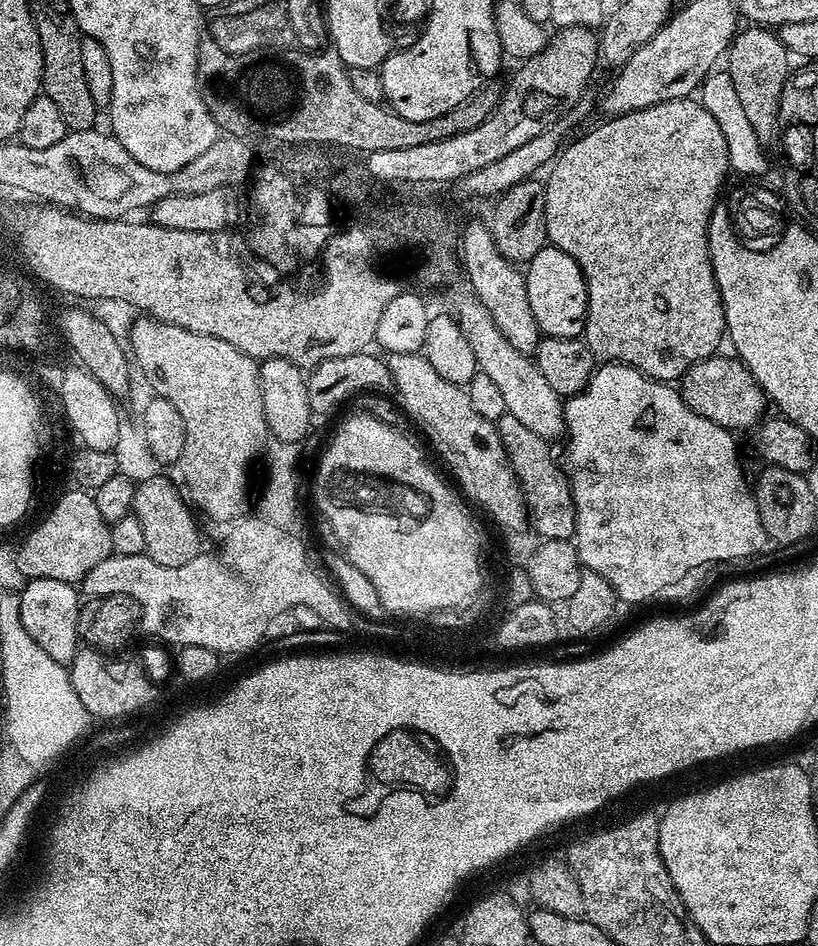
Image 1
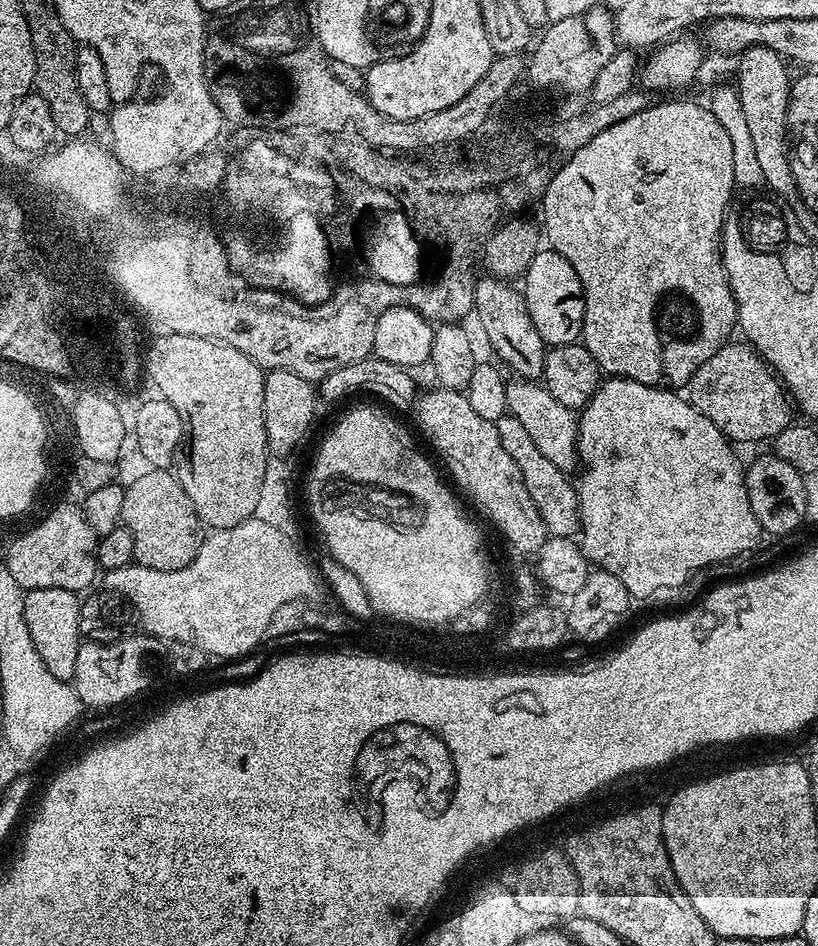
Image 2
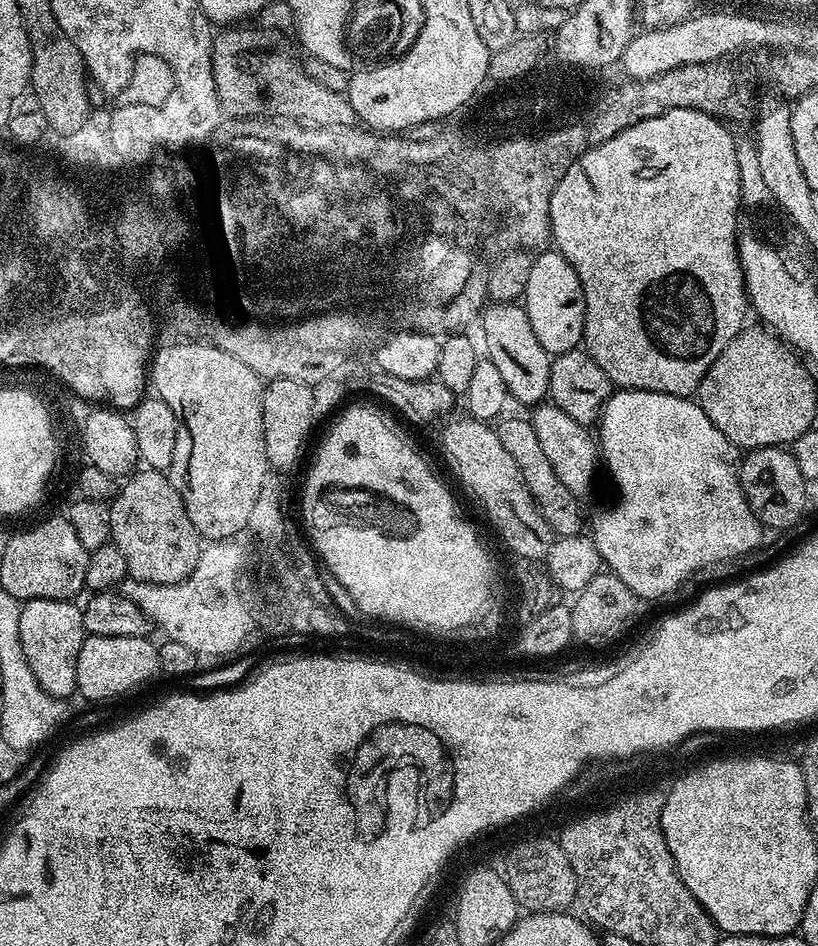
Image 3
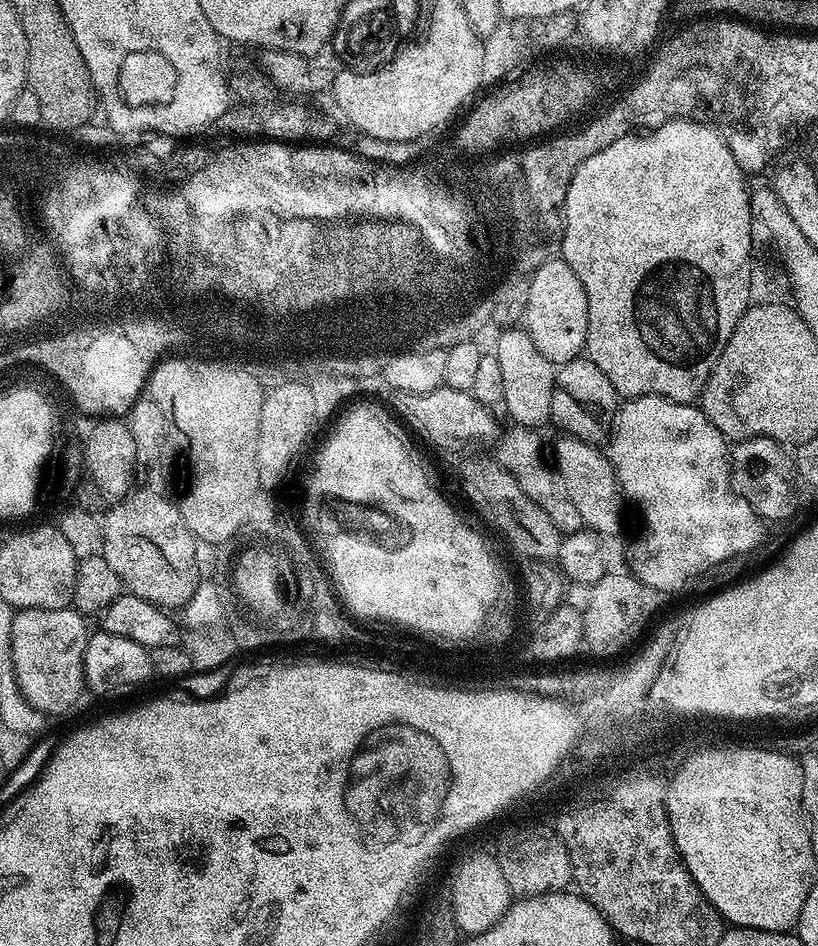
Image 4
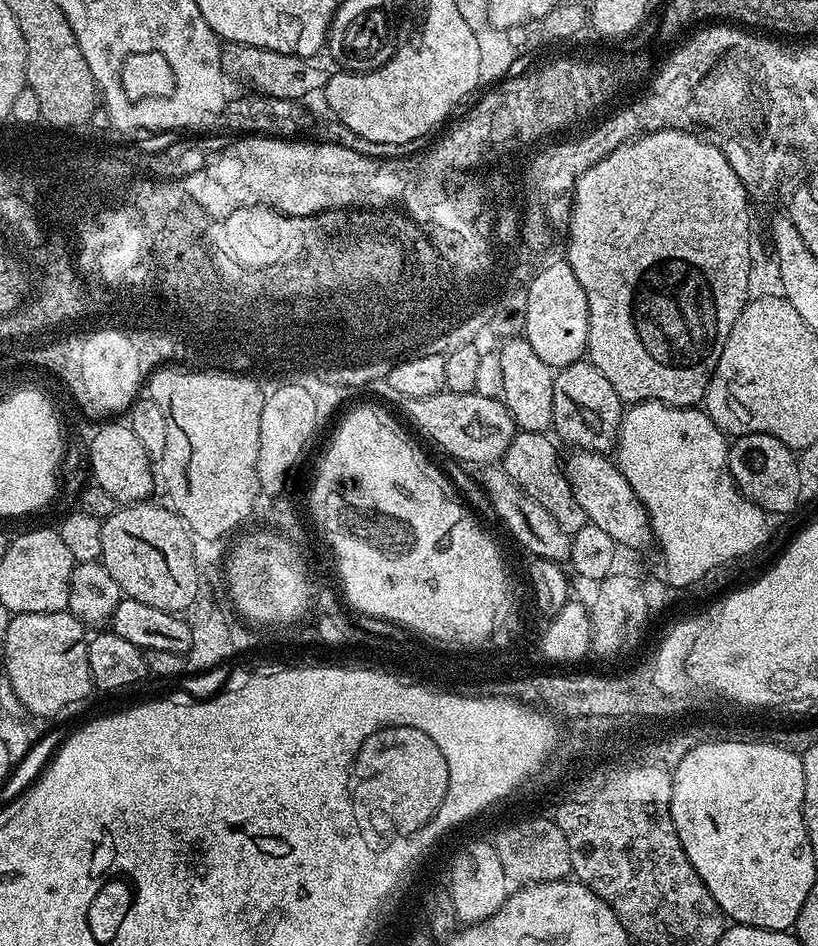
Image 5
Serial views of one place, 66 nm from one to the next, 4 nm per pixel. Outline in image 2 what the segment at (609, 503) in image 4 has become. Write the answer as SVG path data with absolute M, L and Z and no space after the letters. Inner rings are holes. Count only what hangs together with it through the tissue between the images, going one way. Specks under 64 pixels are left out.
M509 379L506 386L506 402L508 412L518 418L518 422L522 422L522 427L530 433L534 446L538 446L538 451L544 457L550 458L550 462L554 462L558 470L571 473L578 464L580 426L577 413L562 406L562 402L558 402L558 398L554 398L554 394L550 394L550 390L544 387L543 383L535 380Z

